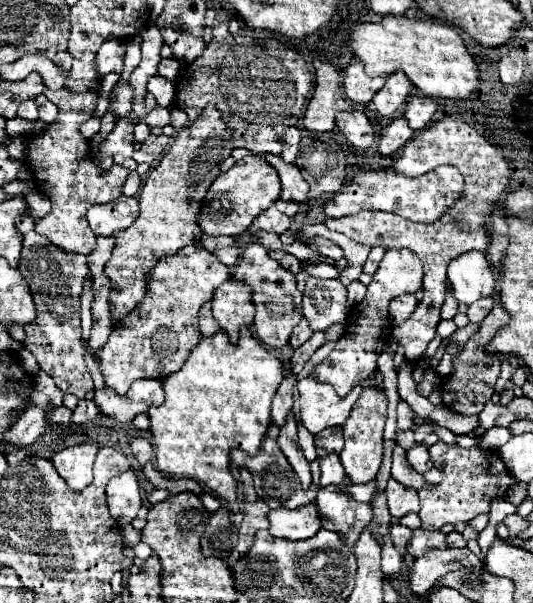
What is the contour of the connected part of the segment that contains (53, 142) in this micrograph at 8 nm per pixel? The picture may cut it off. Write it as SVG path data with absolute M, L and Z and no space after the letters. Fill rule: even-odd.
M99 87L87 89L87 93L71 93L71 89L59 89L55 93L47 89L45 93L59 107L59 117L49 125L45 133L29 135L27 167L31 169L37 181L37 187L43 189L43 193L53 203L53 209L47 217L37 221L35 229L39 235L47 237L53 245L59 245L59 249L67 249L67 253L89 255L95 249L97 241L91 229L87 229L85 213L95 203L117 199L121 195L121 187L129 175L129 169L121 165L113 165L109 171L99 169L99 165L91 159L89 145L87 145L89 141L81 137L79 125L95 117L95 105L99 101ZM47 161L53 161L53 165L49 163L47 167ZM111 189L115 189L115 193Z

